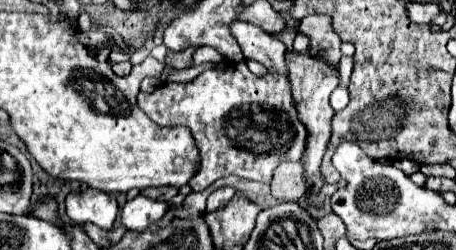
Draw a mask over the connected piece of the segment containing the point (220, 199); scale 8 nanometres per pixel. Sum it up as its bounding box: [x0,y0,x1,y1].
[207,186,235,212]

